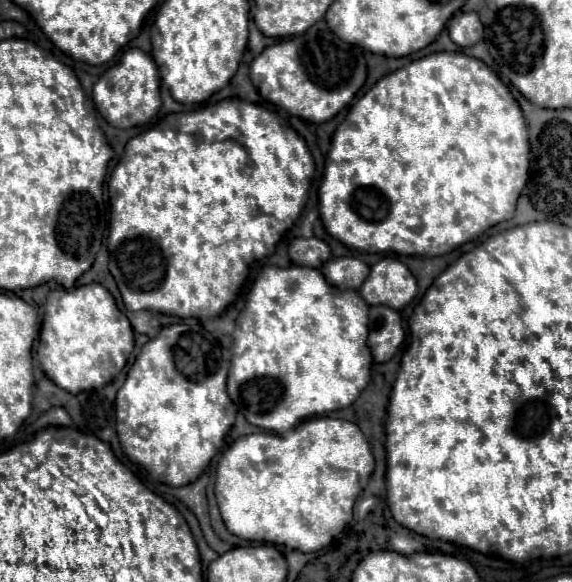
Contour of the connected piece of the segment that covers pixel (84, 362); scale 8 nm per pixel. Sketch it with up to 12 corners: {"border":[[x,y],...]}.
{"border":[[101,284],[51,290],[37,360],[63,390],[109,384],[133,328]]}

